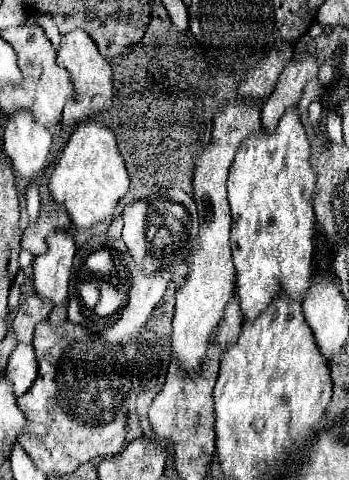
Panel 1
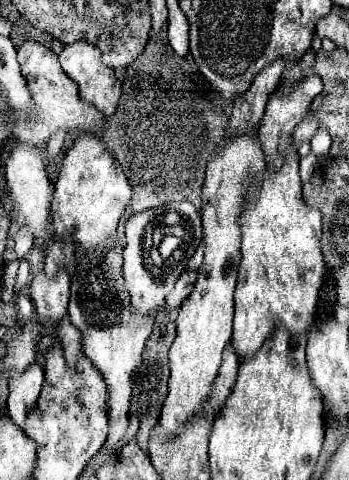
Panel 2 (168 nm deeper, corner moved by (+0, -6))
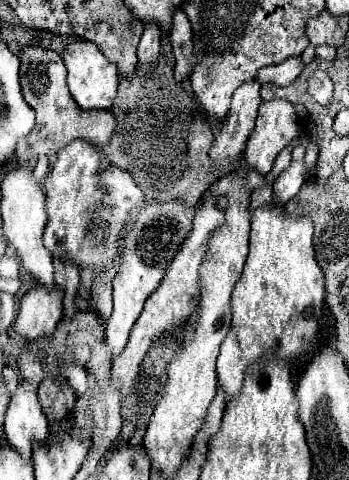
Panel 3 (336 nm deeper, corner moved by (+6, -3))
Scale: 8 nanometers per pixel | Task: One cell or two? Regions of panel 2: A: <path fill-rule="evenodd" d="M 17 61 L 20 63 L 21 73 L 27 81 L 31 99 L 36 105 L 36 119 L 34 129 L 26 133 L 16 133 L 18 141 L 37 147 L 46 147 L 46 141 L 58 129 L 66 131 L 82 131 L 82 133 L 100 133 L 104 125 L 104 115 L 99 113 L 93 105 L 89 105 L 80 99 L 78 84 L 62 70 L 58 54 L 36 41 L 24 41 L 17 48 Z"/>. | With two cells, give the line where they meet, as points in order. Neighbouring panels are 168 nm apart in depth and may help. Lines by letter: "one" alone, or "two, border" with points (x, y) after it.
A: one

